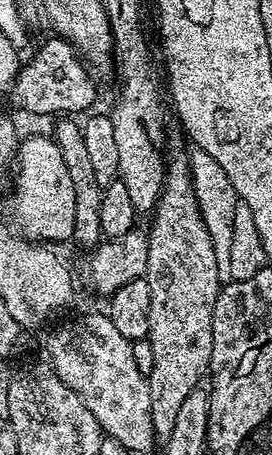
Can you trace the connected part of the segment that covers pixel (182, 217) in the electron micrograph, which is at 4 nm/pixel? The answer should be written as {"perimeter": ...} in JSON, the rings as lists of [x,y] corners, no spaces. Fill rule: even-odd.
{"perimeter":[[[171,136],[168,141],[169,153],[166,162],[166,178],[164,179],[164,187],[162,194],[158,197],[158,203],[152,210],[152,218],[154,222],[148,226],[148,234],[150,242],[148,243],[148,265],[145,273],[146,282],[148,283],[148,291],[152,291],[152,311],[148,311],[148,323],[150,324],[149,340],[152,343],[152,371],[148,375],[150,383],[150,394],[152,395],[152,425],[154,427],[155,438],[165,439],[172,435],[172,427],[176,424],[176,415],[180,412],[180,407],[184,404],[184,399],[188,399],[188,395],[192,395],[192,391],[199,388],[203,384],[204,378],[207,376],[210,360],[212,359],[212,311],[216,307],[216,299],[218,298],[218,290],[220,282],[216,275],[216,251],[212,251],[212,237],[208,235],[208,227],[204,225],[204,219],[200,215],[200,207],[196,199],[196,191],[192,183],[192,175],[190,174],[190,154],[184,148],[178,149],[182,145],[183,138],[181,136]]]}

